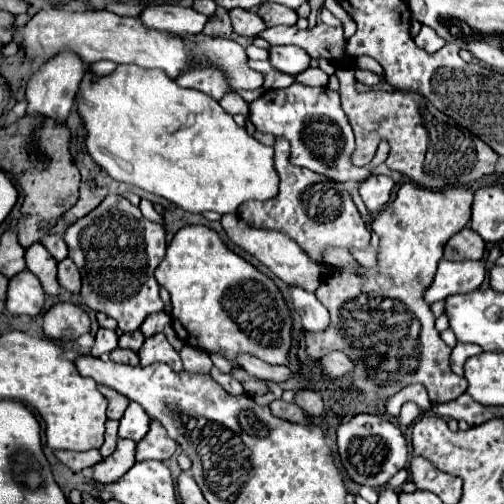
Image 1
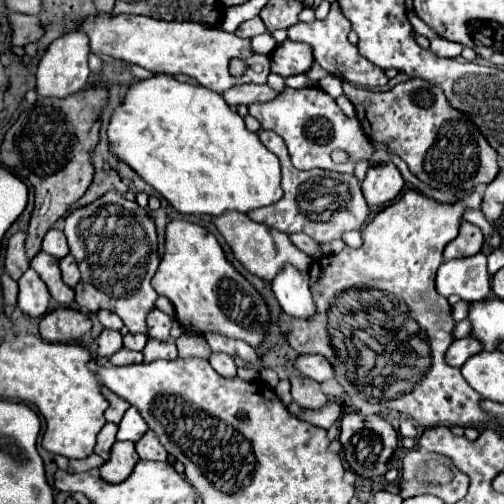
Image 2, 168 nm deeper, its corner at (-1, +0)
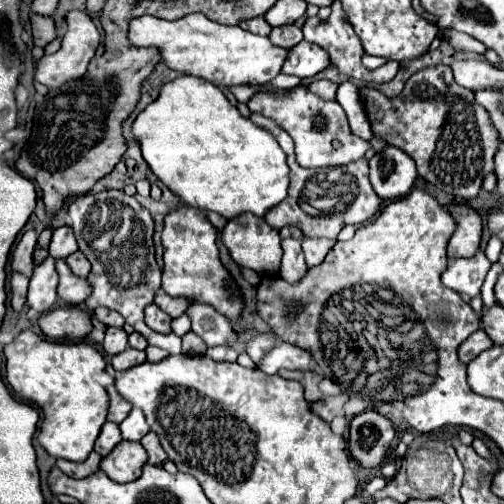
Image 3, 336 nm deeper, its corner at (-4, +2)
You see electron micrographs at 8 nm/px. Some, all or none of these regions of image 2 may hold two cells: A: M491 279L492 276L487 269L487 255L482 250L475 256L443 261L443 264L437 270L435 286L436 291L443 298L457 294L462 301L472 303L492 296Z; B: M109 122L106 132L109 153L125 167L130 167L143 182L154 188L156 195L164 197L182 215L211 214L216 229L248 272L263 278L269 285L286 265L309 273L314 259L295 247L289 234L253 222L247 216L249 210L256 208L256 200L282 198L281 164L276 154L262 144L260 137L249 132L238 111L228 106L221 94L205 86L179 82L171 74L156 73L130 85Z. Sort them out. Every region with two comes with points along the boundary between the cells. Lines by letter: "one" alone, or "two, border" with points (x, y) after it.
A: one
B: two, border (246, 213), (226, 210), (214, 217)

